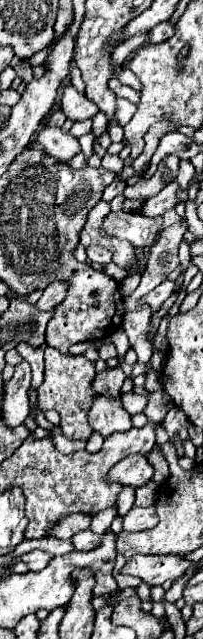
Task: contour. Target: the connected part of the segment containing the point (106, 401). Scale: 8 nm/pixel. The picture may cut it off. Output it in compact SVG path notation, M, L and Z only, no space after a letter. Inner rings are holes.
M96 395L88 411L88 421L94 431L108 437L114 431L128 431L132 427L132 415L124 409L120 397Z

